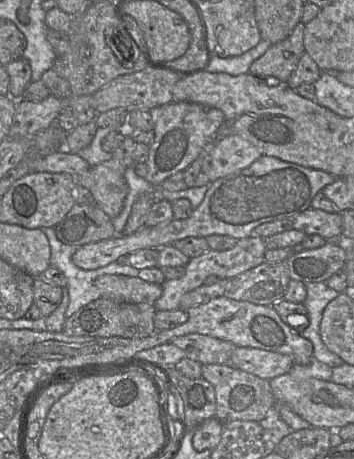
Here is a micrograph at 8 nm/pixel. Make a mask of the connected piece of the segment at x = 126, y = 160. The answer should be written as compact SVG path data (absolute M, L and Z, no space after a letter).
M130 136L112 153L111 159L90 167L84 173L72 175L75 183L87 188L97 205L111 218L122 211L128 193L124 173L134 164L133 151L136 142Z

